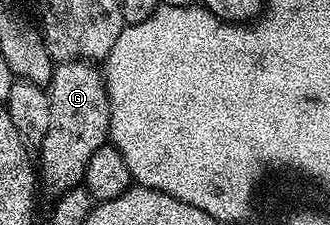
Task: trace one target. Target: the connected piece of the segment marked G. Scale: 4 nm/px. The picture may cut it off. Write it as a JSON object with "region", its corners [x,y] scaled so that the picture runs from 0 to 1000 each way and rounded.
{"region":[[[255,267],[173,284],[145,364],[142,404],[152,444],[152,556],[139,604],[118,636],[118,800],[130,822],[133,867],[139,853],[152,880],[170,880],[255,804],[276,684],[288,684],[288,667],[300,667],[300,649],[312,649],[330,622],[330,404],[318,391],[309,307],[291,280]]]}

